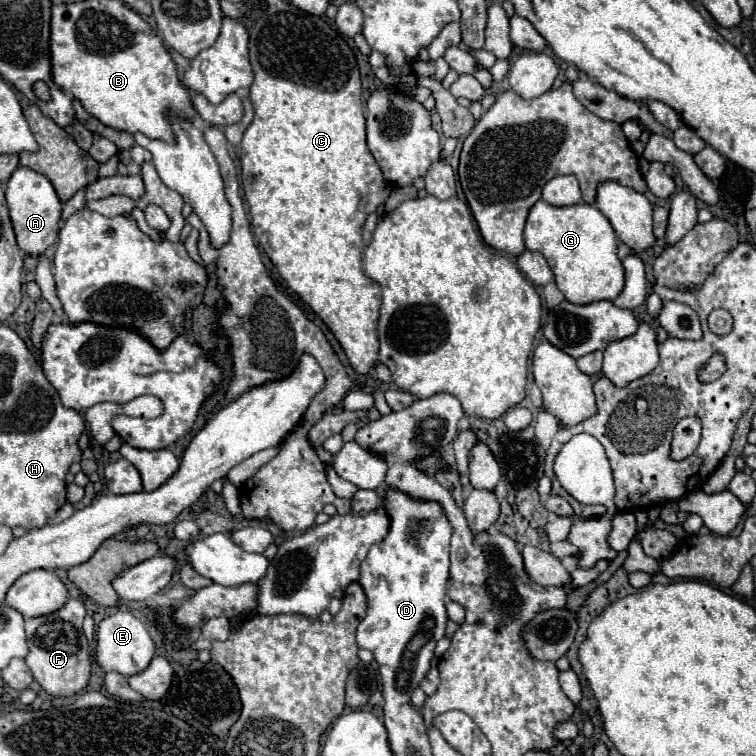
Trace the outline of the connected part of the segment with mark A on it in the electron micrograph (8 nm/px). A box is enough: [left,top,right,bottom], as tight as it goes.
[6,166,62,256]

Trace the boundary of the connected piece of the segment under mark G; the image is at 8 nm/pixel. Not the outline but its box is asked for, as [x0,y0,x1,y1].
[524,200,624,304]

